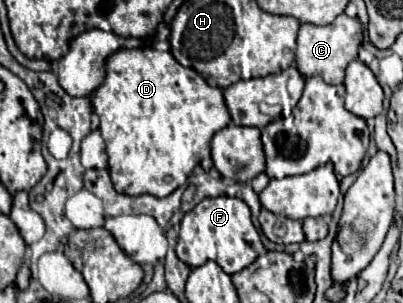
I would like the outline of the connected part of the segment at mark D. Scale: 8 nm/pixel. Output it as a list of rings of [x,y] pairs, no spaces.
[[[145,45],[145,47],[139,47],[139,49],[121,49],[117,53],[113,53],[111,57],[105,59],[105,79],[103,83],[93,91],[91,95],[91,105],[93,105],[93,111],[99,115],[99,131],[101,131],[101,137],[107,145],[107,155],[109,155],[109,175],[113,179],[113,185],[119,193],[125,193],[125,195],[155,195],[155,197],[167,197],[171,195],[175,189],[179,189],[181,185],[187,183],[187,177],[191,175],[193,167],[199,164],[205,158],[211,158],[211,139],[213,135],[227,127],[231,123],[231,117],[229,117],[229,111],[227,111],[227,105],[225,105],[225,99],[223,99],[223,91],[219,87],[211,87],[209,83],[205,83],[205,79],[193,71],[193,69],[187,69],[187,67],[181,67],[181,63],[177,63],[177,59],[173,59],[173,55],[169,51],[157,51],[155,47],[151,45]]]

